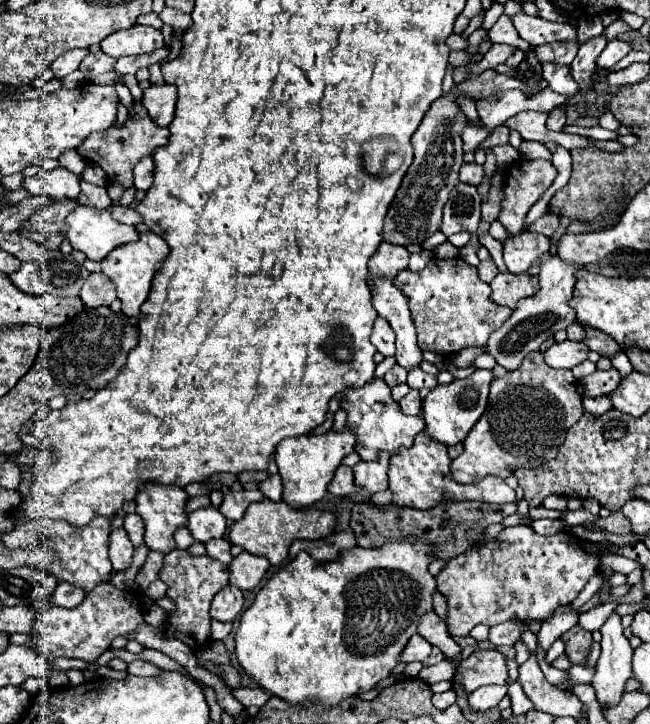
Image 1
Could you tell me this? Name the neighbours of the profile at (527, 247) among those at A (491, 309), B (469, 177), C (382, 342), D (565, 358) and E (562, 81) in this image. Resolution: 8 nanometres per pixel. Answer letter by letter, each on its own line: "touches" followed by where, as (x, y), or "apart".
A: apart
B: apart
C: apart
D: apart
E: apart

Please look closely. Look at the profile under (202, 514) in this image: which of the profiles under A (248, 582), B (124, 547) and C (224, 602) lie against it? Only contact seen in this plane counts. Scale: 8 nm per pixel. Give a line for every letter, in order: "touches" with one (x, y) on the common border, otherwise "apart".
A: apart
B: apart
C: apart

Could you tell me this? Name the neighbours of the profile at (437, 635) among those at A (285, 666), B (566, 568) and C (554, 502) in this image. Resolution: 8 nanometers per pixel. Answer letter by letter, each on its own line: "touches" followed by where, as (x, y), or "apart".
A: touches (420, 618)
B: touches (447, 630)
C: apart

